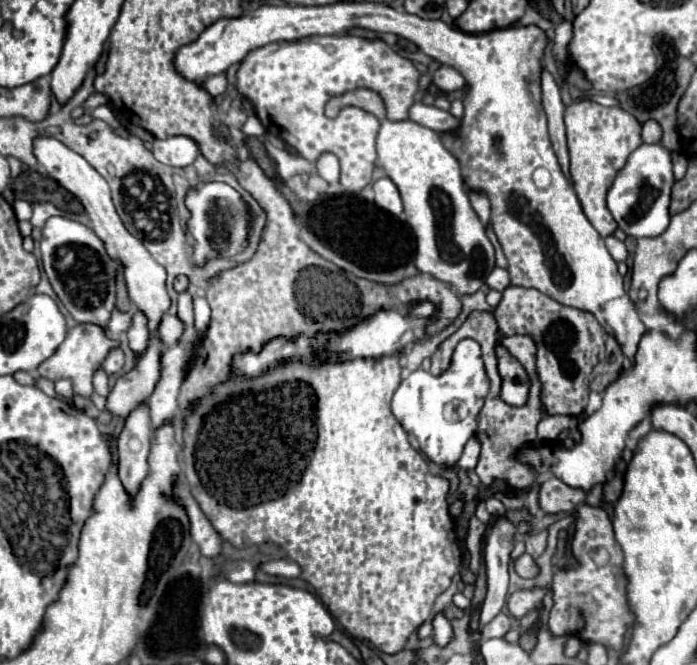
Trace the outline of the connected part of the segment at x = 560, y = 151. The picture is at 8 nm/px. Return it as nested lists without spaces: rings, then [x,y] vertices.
[[[542,68],[540,80],[542,80],[542,106],[548,116],[548,130],[550,130],[552,148],[556,152],[556,158],[558,158],[558,164],[560,164],[564,176],[572,182],[572,178],[568,174],[570,162],[568,162],[568,150],[566,150],[566,134],[564,134],[564,120],[562,120],[564,104],[560,98],[560,88],[558,88],[554,76],[546,68]]]

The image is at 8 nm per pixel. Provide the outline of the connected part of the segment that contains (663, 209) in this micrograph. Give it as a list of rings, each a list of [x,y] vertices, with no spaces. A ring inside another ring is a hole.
[[[642,144],[626,160],[626,164],[614,176],[608,194],[606,206],[614,216],[614,222],[620,230],[634,238],[652,238],[666,232],[670,226],[670,194],[674,186],[672,160],[670,152],[660,144]],[[644,208],[644,210],[642,210]]]

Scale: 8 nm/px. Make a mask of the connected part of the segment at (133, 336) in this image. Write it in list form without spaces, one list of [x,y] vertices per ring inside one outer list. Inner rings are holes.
[[[136,312],[132,326],[128,328],[128,340],[130,340],[130,348],[138,354],[142,354],[148,346],[148,328],[146,328],[146,318],[144,314]]]

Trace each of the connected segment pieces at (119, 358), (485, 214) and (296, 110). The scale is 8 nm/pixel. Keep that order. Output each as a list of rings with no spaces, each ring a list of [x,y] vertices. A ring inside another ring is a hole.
[[[120,348],[112,350],[112,352],[108,354],[108,358],[102,362],[102,368],[104,368],[104,372],[106,372],[108,376],[116,374],[122,366],[124,366],[124,354],[122,354],[122,350],[120,350]]]
[[[470,190],[468,196],[470,196],[472,208],[476,210],[480,222],[482,222],[484,226],[488,226],[488,224],[490,224],[490,200],[486,198],[486,194],[484,194],[484,192],[476,192],[476,190]]]
[[[344,34],[272,42],[250,50],[236,72],[236,90],[252,102],[260,122],[266,128],[270,128],[270,124],[276,126],[282,140],[302,158],[316,162],[324,152],[338,156],[342,166],[342,186],[350,192],[358,192],[372,180],[380,120],[354,106],[340,110],[336,118],[328,118],[324,114],[326,102],[334,94],[344,94],[354,88],[370,88],[384,100],[386,118],[398,122],[408,118],[408,108],[418,92],[418,80],[420,74],[416,66],[398,56],[386,42]]]

